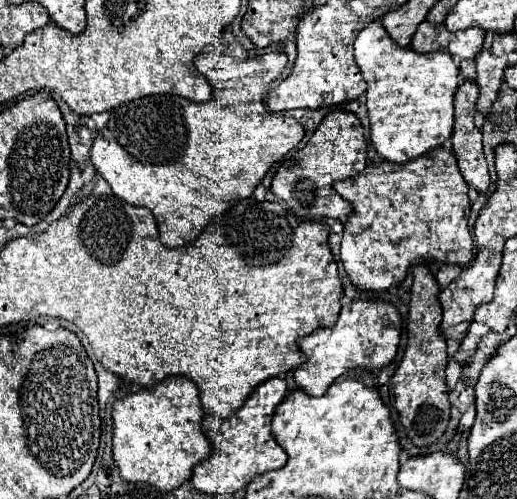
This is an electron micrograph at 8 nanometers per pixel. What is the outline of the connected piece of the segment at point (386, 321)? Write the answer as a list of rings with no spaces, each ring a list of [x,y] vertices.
[[[351,301],[349,305],[343,305],[337,323],[331,329],[317,329],[299,339],[297,345],[305,353],[307,363],[295,371],[295,383],[307,395],[321,397],[337,377],[351,369],[385,369],[397,353],[399,335],[401,317],[393,305],[385,301]]]

